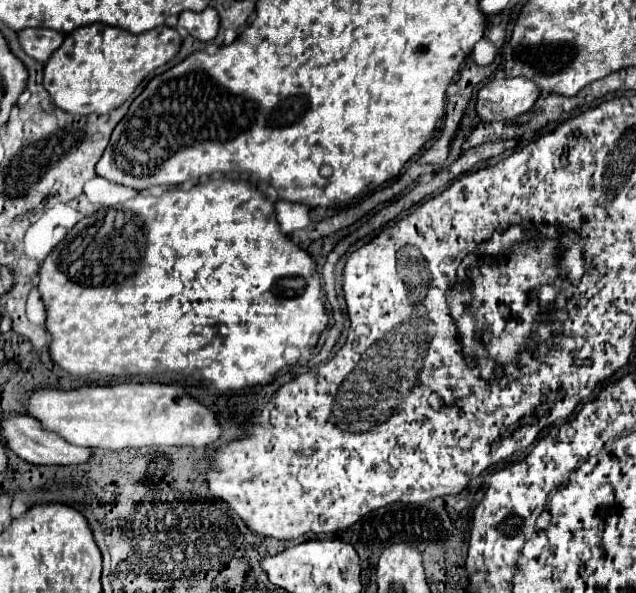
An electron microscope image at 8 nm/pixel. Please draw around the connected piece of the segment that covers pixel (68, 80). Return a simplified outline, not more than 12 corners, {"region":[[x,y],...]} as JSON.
{"region":[[175,28],[67,34],[43,86],[69,114],[109,114],[179,52]]}

